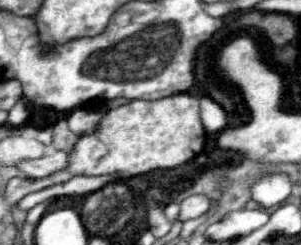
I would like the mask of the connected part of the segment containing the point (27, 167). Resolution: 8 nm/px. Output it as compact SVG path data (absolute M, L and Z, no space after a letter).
M52 152L48 156L36 158L36 160L24 160L20 164L16 164L18 170L22 170L26 176L30 178L44 178L60 168L64 168L68 154L66 152Z

